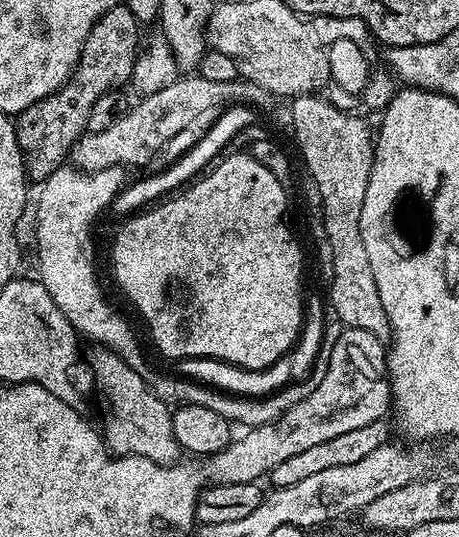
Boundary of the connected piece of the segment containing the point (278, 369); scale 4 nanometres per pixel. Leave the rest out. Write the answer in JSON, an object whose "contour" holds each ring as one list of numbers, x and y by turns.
{"contour":[[317,295,308,296,305,303,305,309,311,317,309,317,309,325,307,325,307,337,305,340,298,340,295,346,286,352,281,358,279,358,273,365,265,367,261,370,249,370,246,367,239,367,235,364,222,362,219,359,197,359,194,357,185,357,178,360,176,363,178,371,176,371,182,378,210,386,216,390,227,392,235,396,244,396,247,398,262,398,273,394,279,389,285,387,289,382,298,382,309,375,314,362,317,359,318,351,320,349,320,343,322,341,322,333,325,327,325,316,324,316,325,303,321,301]]}

